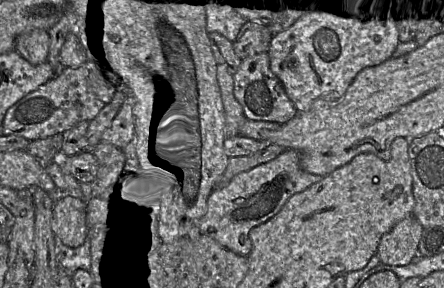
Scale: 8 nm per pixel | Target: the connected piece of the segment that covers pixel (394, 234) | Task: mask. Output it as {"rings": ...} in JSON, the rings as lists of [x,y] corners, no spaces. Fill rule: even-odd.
{"rings":[[[410,215],[381,237],[376,254],[382,264],[405,266],[419,256],[418,246],[424,227]]]}

